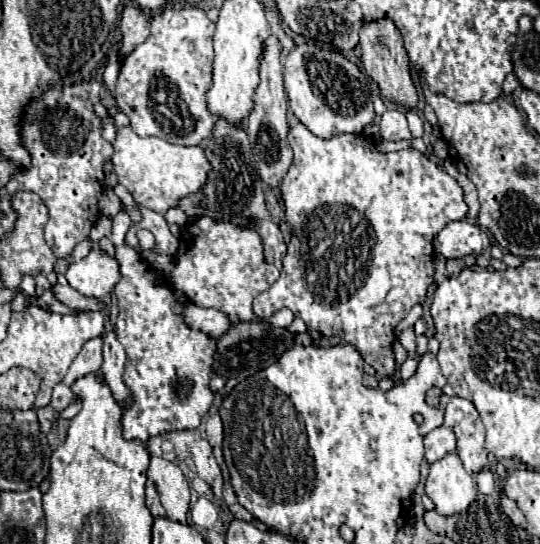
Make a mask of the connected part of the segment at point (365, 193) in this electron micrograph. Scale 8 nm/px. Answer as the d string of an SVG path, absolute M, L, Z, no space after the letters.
M293 124L289 130L289 144L295 156L281 184L281 196L285 202L285 220L293 230L293 238L287 244L279 280L255 298L253 310L259 318L271 318L277 310L289 308L311 330L319 330L325 336L339 336L355 346L377 374L393 376L395 360L389 348L395 340L393 328L415 304L425 300L427 286L433 278L431 242L451 220L465 218L467 204L463 202L463 190L423 152L405 148L385 154L363 134L341 134L323 140L303 124Z

